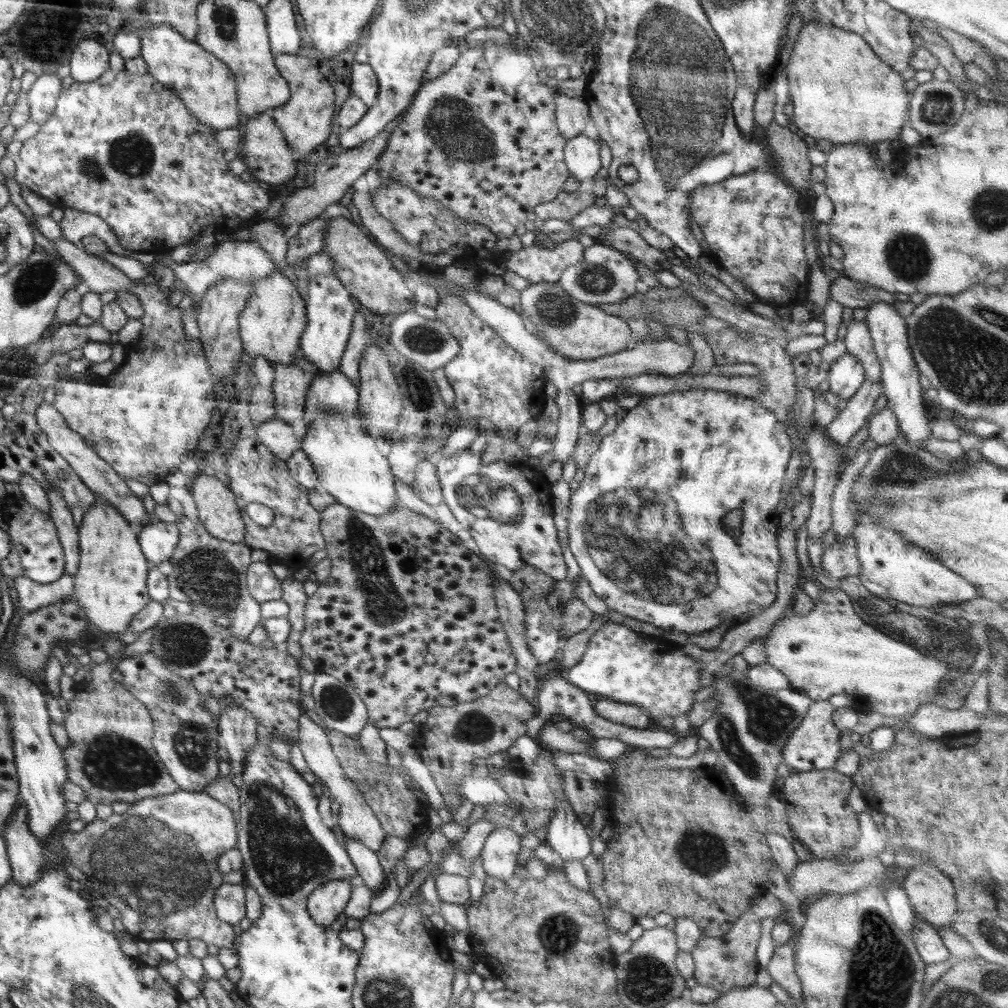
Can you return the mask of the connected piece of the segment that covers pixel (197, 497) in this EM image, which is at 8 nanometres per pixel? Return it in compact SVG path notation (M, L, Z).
M200 472L193 482L191 494L199 520L212 536L230 542L244 542L245 522L224 478Z

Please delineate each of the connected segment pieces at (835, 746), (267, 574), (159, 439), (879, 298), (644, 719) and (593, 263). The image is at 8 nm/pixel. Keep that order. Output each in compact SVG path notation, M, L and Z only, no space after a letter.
M829 700L812 702L802 724L796 728L792 736L788 736L788 742L782 751L782 764L798 769L799 772L834 770L834 765L841 756L840 738L842 736L832 720L835 709Z
M270 561L251 563L247 568L247 589L260 604L281 598L282 583L270 569Z
M64 238L52 241L55 243L54 249L56 249L57 254L60 255L81 277L83 290L94 292L98 295L109 291L130 291L130 293L134 293L134 295L138 297L145 314L141 320L143 327L137 340L138 344L134 346L134 350L136 351L129 354L125 362L118 366L114 374L102 379L90 376L85 378L85 380L72 380L72 378L69 380L60 380L59 378L56 378L53 385L55 388L55 399L53 401L53 405L64 417L67 426L72 431L81 434L87 440L87 443L100 455L100 458L106 460L106 462L112 466L112 468L122 478L134 478L134 480L138 480L138 482L142 482L142 484L147 484L148 486L164 482L168 474L172 474L179 470L179 464L185 459L185 456L193 453L197 448L198 438L200 438L200 435L210 423L212 408L215 406L214 382L211 374L209 373L209 366L205 357L206 354L201 346L201 341L199 339L188 340L185 337L185 332L183 331L180 318L174 318L174 316L170 314L171 308L169 307L169 293L160 292L157 286L146 286L146 284L143 284L140 281L132 280L129 277L124 276L118 268L113 264L110 264L109 261L106 261L104 257L86 253L79 244L74 243L73 241L68 241Z
M844 277L836 278L831 284L830 297L843 307L853 309L867 309L877 302L893 304L897 300L892 292L882 291L880 288L866 288Z
M612 699L596 702L594 710L598 716L603 716L606 720L634 728L646 729L651 722L650 716L639 707L635 707L632 704L619 703Z
M595 242L585 248L582 260L566 268L557 283L570 296L594 306L623 302L637 293L641 286L639 275L631 260L619 250L602 242Z

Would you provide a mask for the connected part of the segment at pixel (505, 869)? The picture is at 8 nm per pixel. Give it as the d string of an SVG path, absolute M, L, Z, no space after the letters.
M500 827L490 833L480 854L486 876L505 881L514 874L522 837L508 827Z

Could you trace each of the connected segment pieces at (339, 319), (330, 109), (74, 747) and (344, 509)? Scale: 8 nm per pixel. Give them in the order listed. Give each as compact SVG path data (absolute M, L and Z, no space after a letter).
M316 275L309 280L308 299L305 301L307 325L300 339L300 355L315 364L321 372L339 370L354 315L358 310L350 299L351 293L335 275Z
M279 54L275 57L275 65L280 76L286 80L291 97L281 107L269 110L274 116L277 127L282 131L293 158L299 160L306 158L306 154L314 151L330 137L332 116L334 116L334 90L320 74L316 66L310 64L308 58L294 56L294 54Z
M110 639L104 644L103 650L108 653L108 661L92 667L92 680L86 684L82 692L75 694L69 703L69 716L65 717L63 726L68 732L70 745L63 748L66 768L69 770L70 782L77 784L86 791L87 799L97 804L112 802L135 803L151 796L160 796L182 790L174 782L164 764L153 749L153 720L144 702L137 700L128 690L112 679L115 670L112 657L122 653L126 648L120 640Z
M338 502L323 508L320 512L320 532L325 540L327 557L331 560L329 575L318 581L318 588L307 598L305 606L305 628L299 644L301 651L312 662L319 672L330 674L346 687L353 689L367 708L369 722L381 728L398 728L404 722L410 722L420 710L428 710L436 706L450 707L456 704L473 702L487 696L496 684L504 681L507 674L517 668L506 631L499 620L497 604L494 600L493 578L497 577L494 568L483 560L482 555L476 554L464 546L455 534L436 524L433 520L418 514L408 507L395 505L390 512L372 516Z

